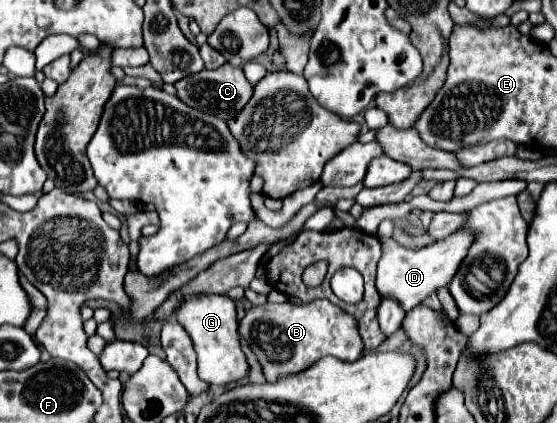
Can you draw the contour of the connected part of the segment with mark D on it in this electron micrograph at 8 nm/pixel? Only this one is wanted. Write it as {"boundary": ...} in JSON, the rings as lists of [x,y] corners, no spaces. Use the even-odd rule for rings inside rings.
{"boundary":[[[457,230],[443,240],[433,242],[431,246],[425,246],[425,248],[417,248],[417,250],[403,248],[393,238],[379,236],[379,240],[383,246],[383,256],[377,266],[377,282],[375,282],[377,292],[381,298],[397,300],[401,304],[401,308],[405,312],[409,312],[417,304],[421,304],[431,292],[435,292],[441,286],[447,286],[451,282],[455,270],[459,268],[459,262],[465,258],[465,254],[473,242],[473,234]]]}

